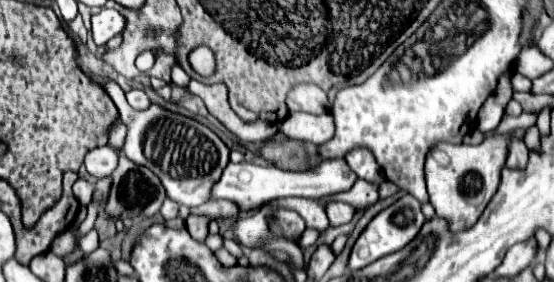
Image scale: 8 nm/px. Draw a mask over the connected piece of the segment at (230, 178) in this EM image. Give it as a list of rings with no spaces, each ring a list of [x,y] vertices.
[[[334,158],[334,160],[324,160],[320,166],[316,166],[310,172],[284,172],[276,166],[256,166],[250,162],[240,162],[240,164],[228,164],[224,168],[222,178],[212,186],[212,200],[230,200],[234,202],[242,214],[260,208],[264,202],[270,202],[274,198],[284,198],[284,196],[302,196],[302,198],[312,198],[318,200],[326,194],[336,194],[350,190],[352,184],[356,182],[356,174],[348,168],[346,160]]]

